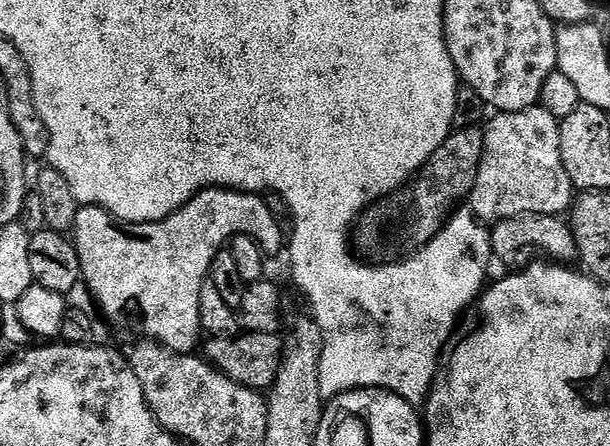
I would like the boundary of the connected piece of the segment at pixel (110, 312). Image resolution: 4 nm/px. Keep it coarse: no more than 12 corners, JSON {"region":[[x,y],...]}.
{"region":[[208,187],[157,223],[82,206],[84,286],[115,326],[173,351],[234,235],[286,246],[252,191]]}

